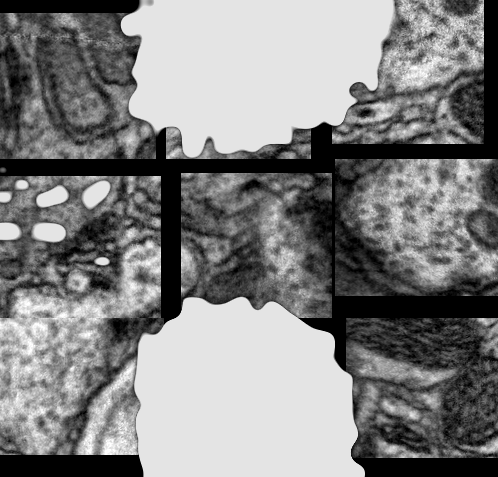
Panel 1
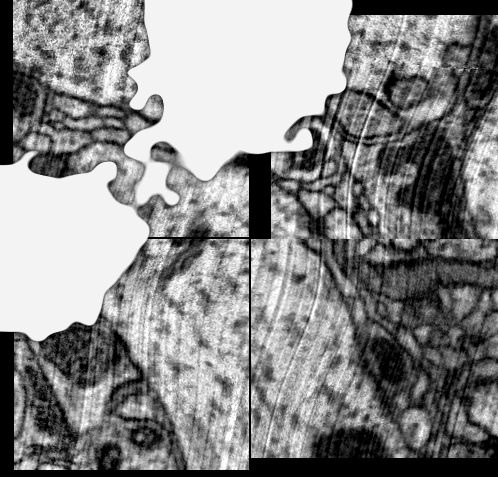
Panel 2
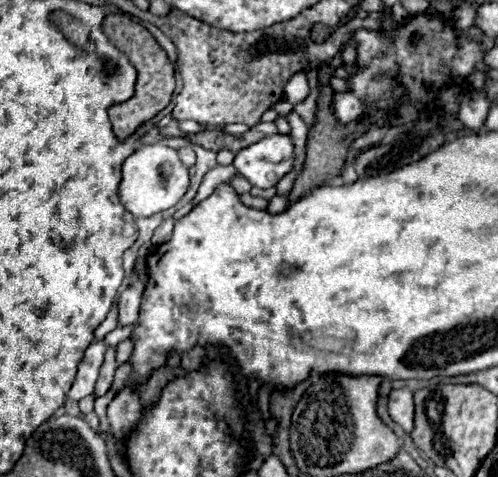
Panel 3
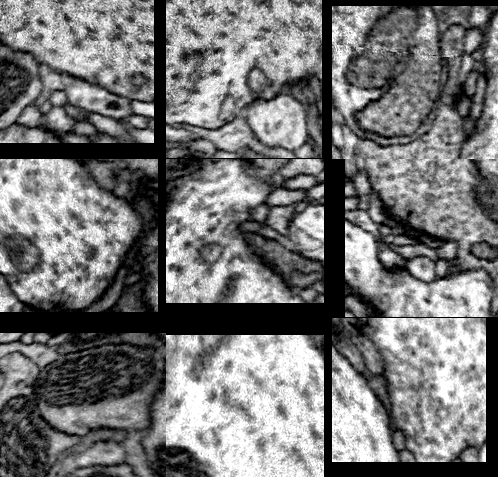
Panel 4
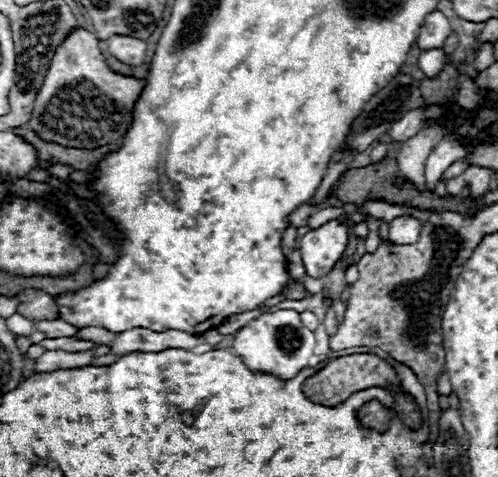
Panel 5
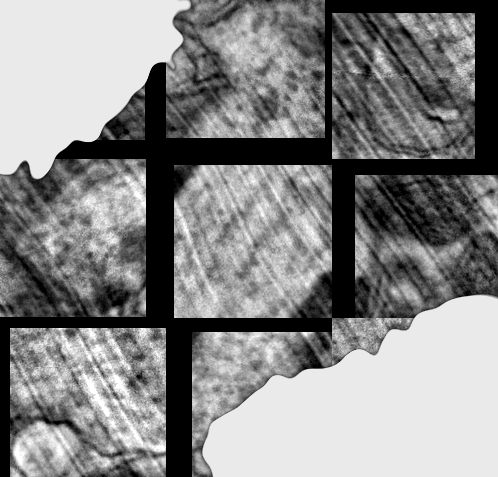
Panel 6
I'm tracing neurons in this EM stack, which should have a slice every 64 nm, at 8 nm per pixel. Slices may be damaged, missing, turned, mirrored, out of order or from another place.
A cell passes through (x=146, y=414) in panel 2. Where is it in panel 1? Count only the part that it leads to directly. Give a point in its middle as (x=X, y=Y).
(x=393, y=408)

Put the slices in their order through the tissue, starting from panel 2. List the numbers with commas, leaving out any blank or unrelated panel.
2, 5, 3, 6, 4, 1

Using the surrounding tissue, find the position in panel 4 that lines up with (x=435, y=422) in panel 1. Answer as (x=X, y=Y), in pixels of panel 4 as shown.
(x=58, y=465)

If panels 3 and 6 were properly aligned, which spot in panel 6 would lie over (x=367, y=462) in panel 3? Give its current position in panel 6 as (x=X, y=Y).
(x=461, y=262)

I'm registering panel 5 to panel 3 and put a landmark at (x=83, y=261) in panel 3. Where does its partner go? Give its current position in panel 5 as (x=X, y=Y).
(x=181, y=392)

